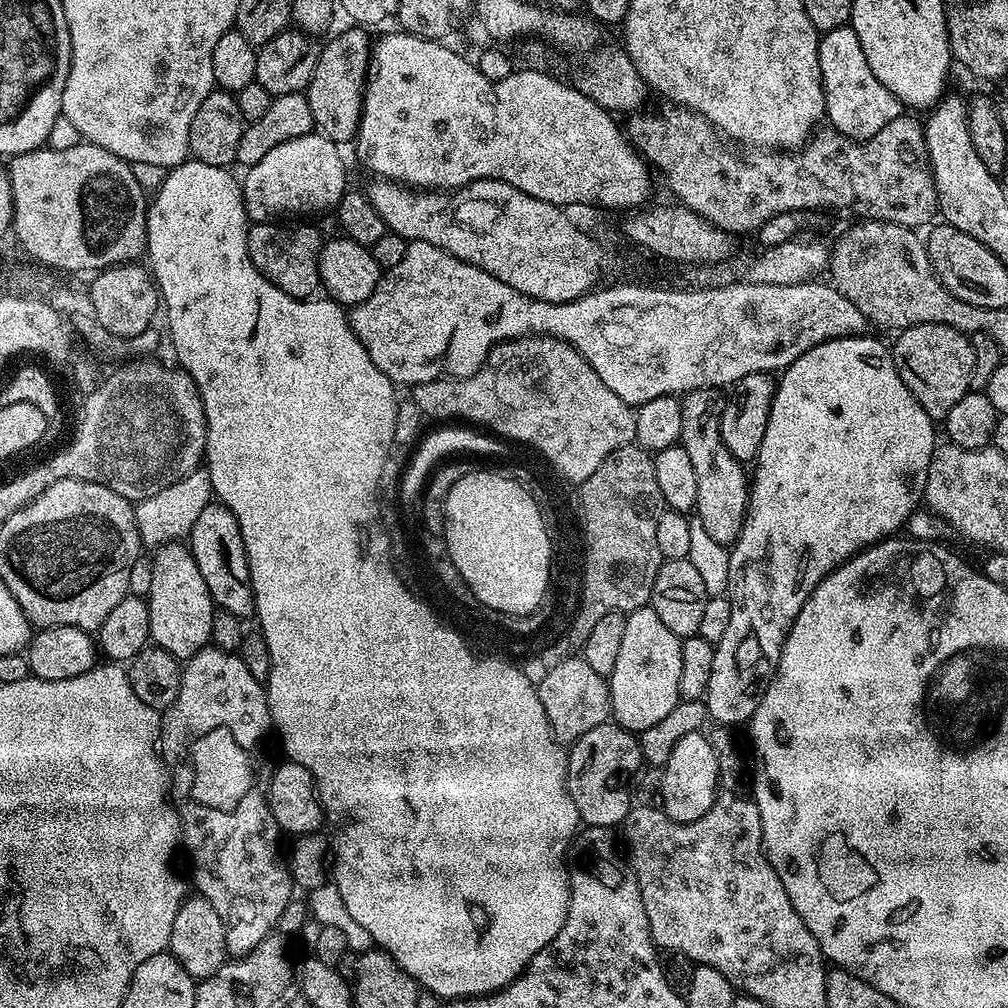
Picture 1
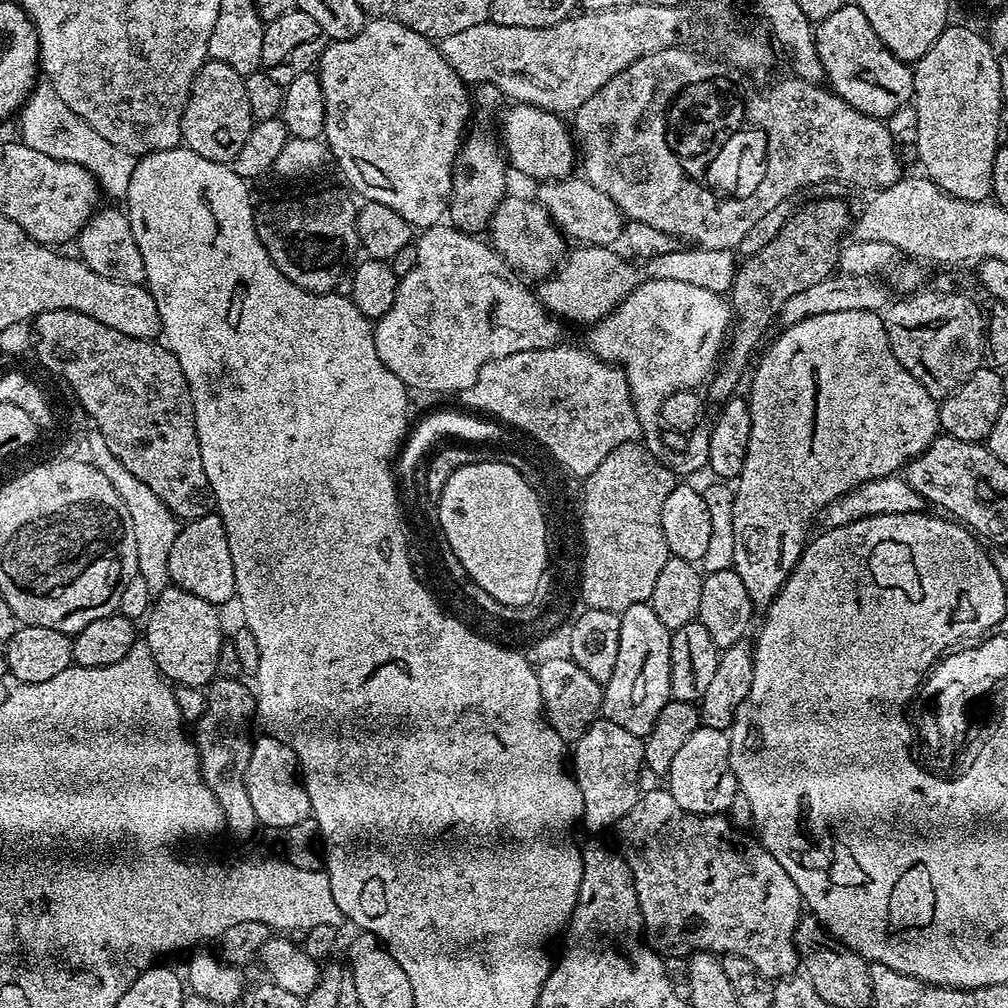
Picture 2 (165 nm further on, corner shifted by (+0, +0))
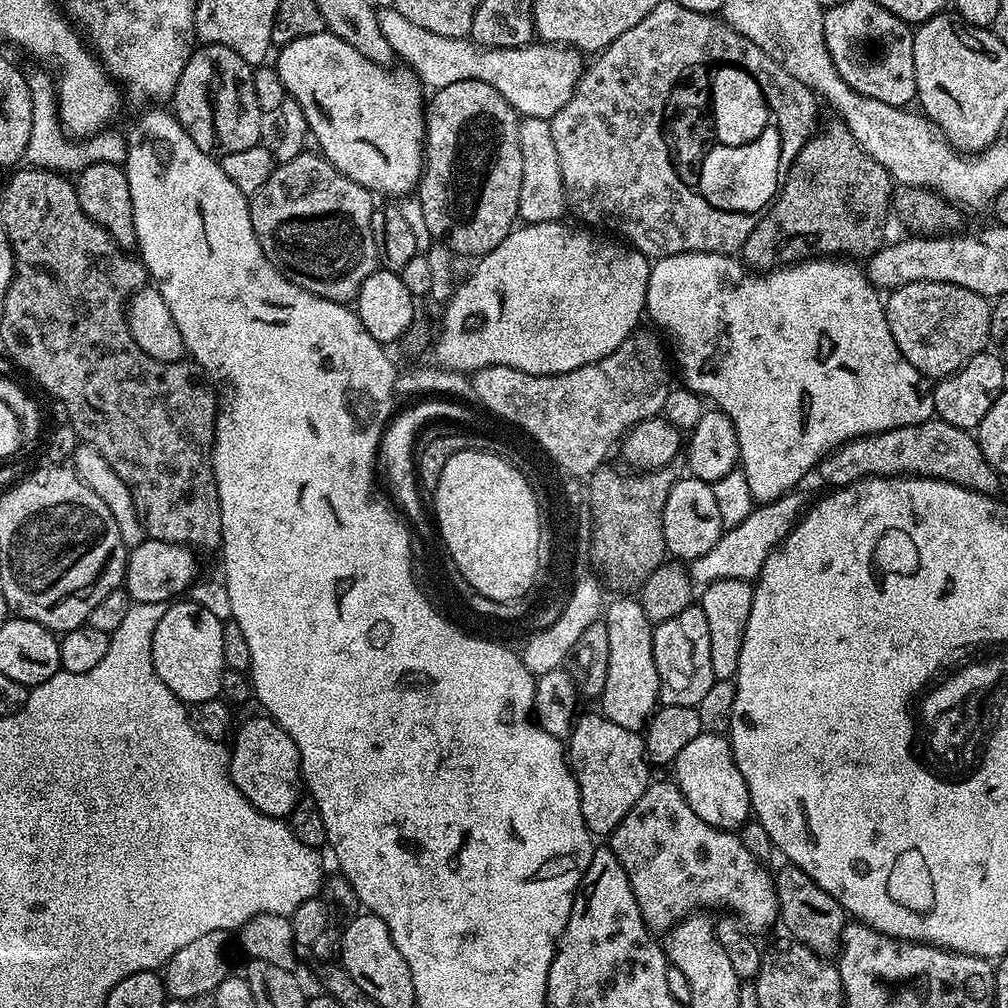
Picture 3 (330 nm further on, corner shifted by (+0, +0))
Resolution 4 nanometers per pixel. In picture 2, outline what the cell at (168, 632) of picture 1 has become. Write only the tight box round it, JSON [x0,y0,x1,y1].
[146,586,226,689]

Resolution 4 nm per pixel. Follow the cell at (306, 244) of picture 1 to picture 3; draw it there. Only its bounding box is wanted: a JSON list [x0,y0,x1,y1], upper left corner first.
[248,150,380,304]

